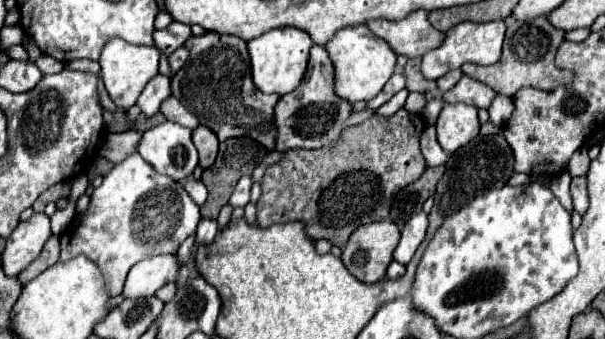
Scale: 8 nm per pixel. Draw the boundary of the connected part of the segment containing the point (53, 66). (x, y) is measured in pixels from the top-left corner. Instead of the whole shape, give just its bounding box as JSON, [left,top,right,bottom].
[35,55,65,75]

